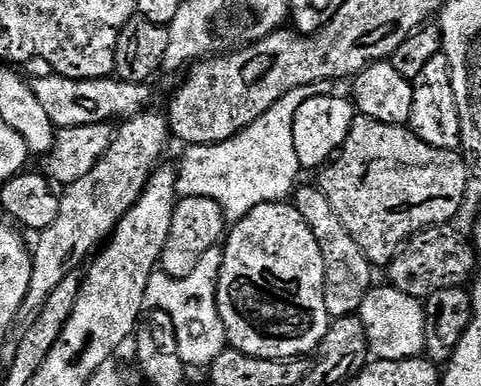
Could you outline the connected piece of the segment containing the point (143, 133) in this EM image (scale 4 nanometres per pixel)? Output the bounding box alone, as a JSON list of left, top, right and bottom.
[23,111,169,311]

